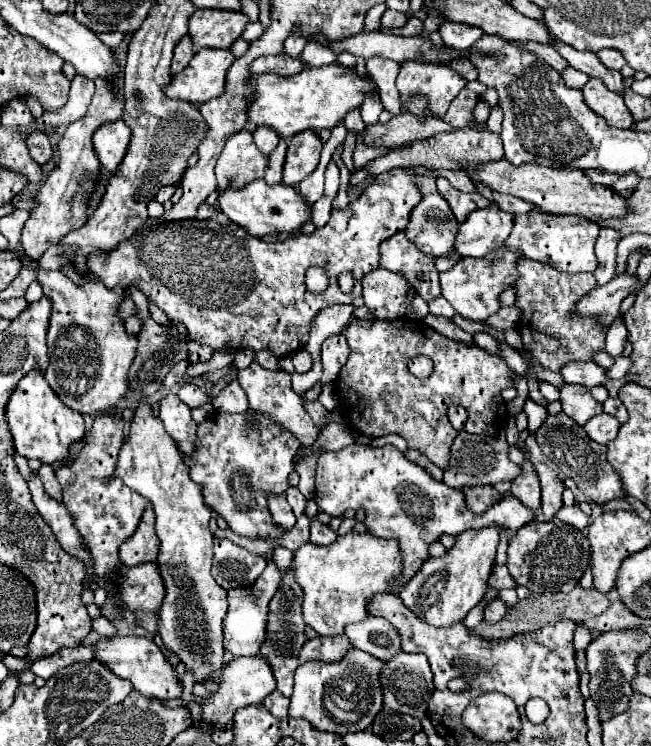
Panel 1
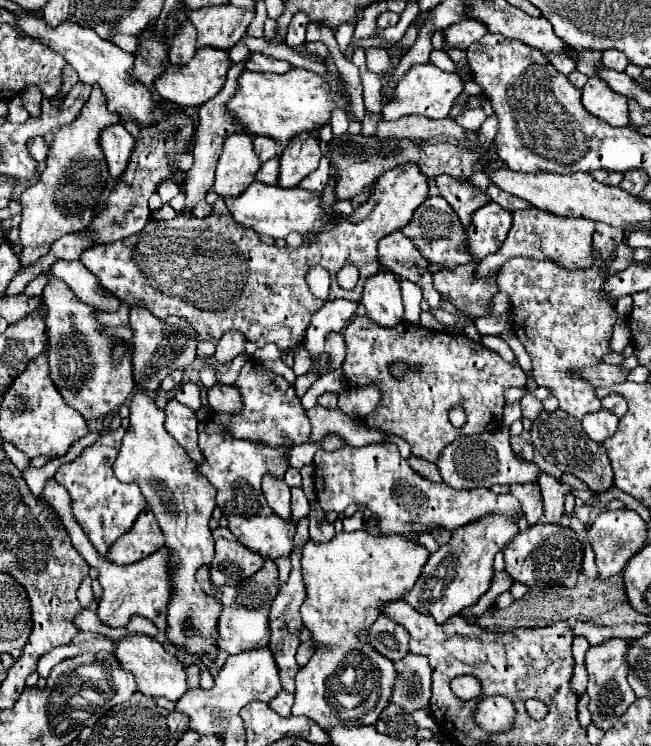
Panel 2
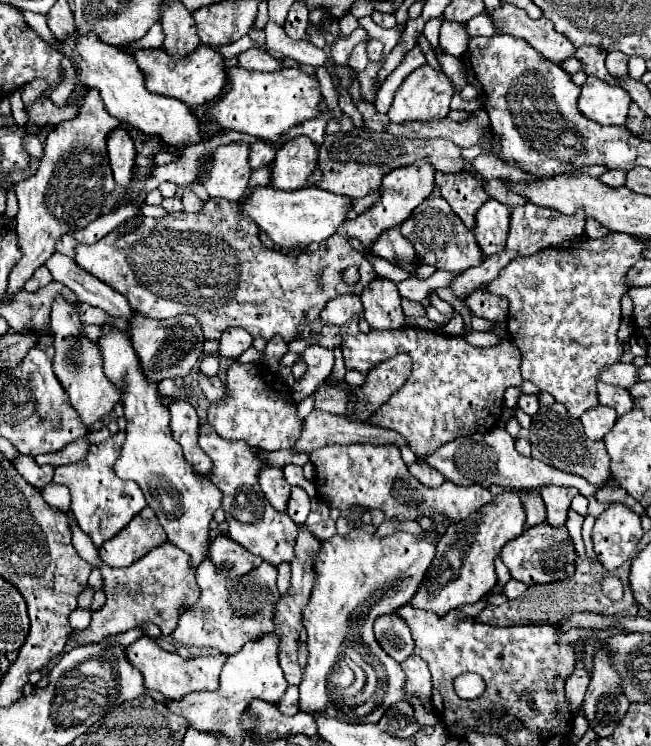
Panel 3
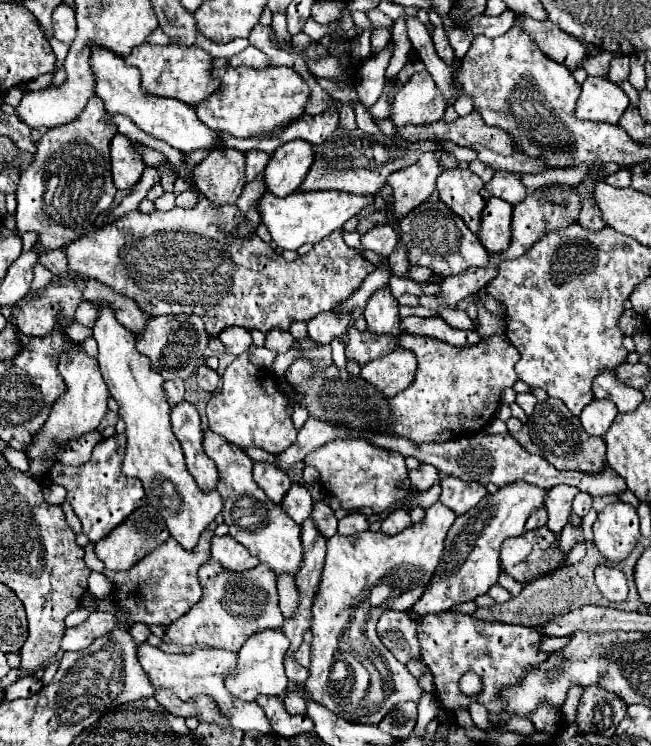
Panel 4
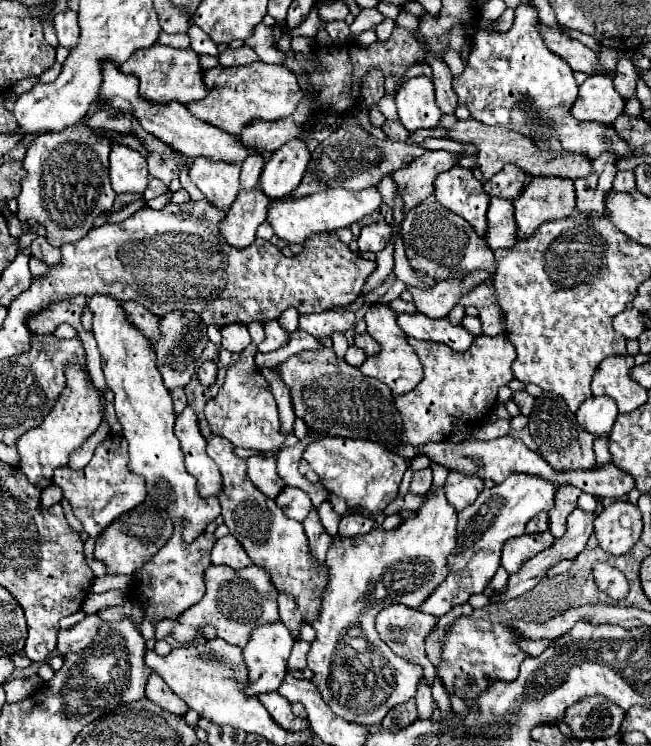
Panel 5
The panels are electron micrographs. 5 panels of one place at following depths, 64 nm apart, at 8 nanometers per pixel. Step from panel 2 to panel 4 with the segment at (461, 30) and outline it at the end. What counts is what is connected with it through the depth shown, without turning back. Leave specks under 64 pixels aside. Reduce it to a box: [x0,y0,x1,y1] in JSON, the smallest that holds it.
[470,10,514,36]

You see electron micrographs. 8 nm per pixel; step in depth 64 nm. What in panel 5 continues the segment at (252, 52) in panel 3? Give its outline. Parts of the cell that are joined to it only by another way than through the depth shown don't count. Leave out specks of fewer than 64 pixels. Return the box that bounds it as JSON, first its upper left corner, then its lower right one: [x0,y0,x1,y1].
[218,46,258,66]

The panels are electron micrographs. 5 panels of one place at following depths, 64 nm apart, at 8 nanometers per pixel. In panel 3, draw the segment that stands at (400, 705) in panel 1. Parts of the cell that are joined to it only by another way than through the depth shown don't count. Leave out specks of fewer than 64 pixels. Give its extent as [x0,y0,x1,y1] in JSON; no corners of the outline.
[400,656,432,704]

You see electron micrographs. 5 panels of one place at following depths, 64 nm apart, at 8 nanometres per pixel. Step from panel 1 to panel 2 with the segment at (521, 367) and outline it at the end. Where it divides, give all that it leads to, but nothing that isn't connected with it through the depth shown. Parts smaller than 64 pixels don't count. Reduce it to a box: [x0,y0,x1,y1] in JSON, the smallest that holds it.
[478,336,516,362]

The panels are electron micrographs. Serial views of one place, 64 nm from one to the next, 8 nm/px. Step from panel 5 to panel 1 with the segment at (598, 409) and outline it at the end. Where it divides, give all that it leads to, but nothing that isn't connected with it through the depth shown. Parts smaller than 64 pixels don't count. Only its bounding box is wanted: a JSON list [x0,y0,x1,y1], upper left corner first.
[584,412,620,444]

